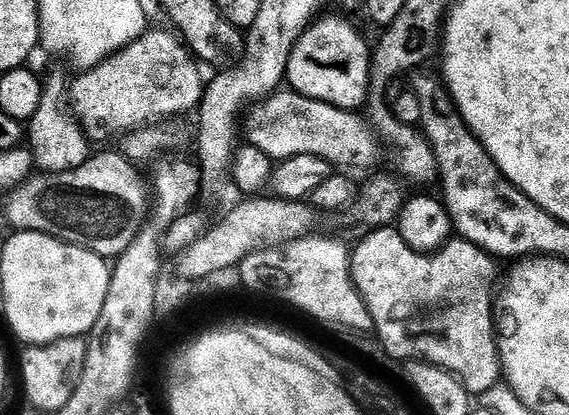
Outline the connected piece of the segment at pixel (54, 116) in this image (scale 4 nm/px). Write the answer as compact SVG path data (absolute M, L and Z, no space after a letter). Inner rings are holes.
M59 70L46 77L41 106L29 121L29 144L35 149L38 163L44 172L64 172L84 164L93 155L93 144L69 107L69 78ZM31 140L31 141L30 141ZM92 147L92 148L91 148Z

